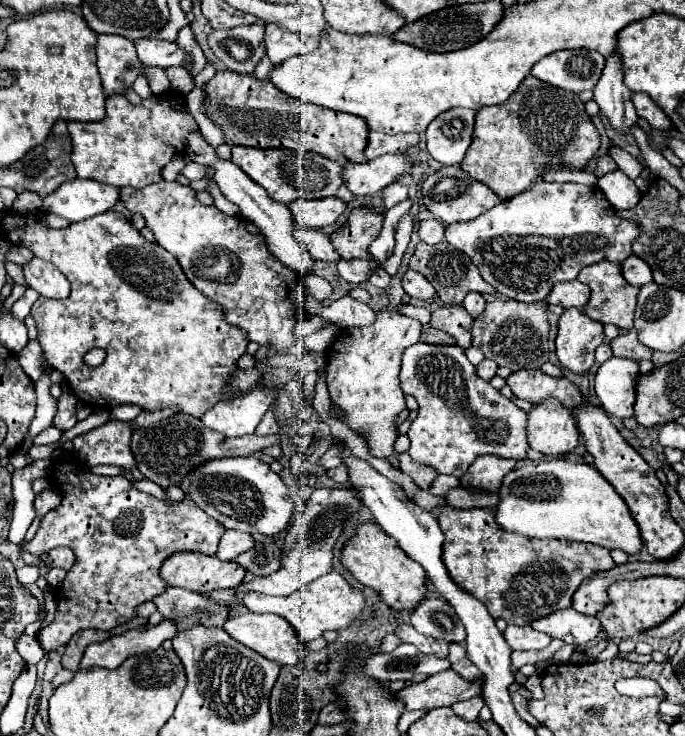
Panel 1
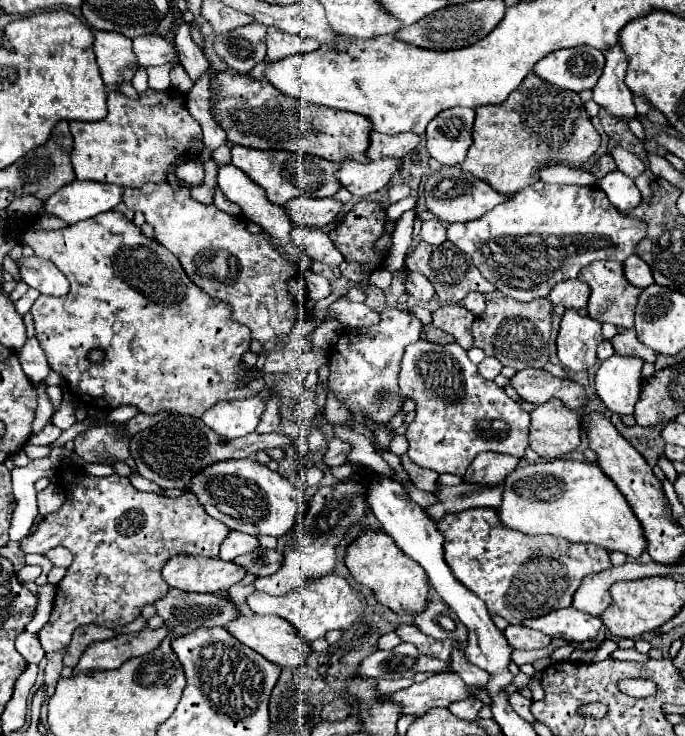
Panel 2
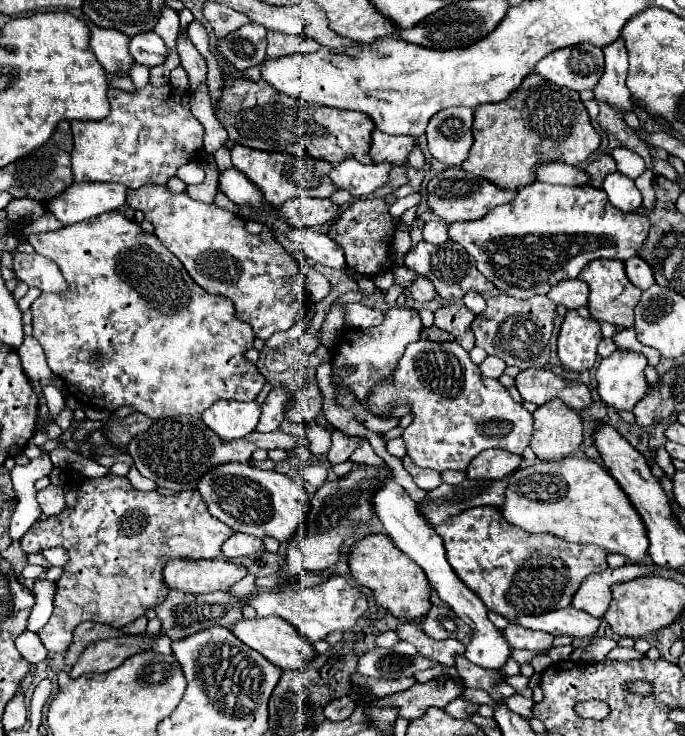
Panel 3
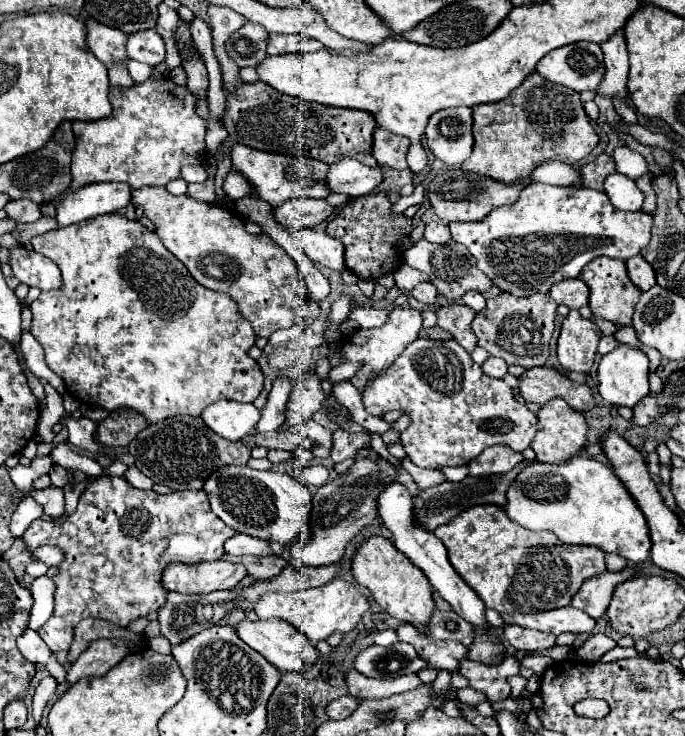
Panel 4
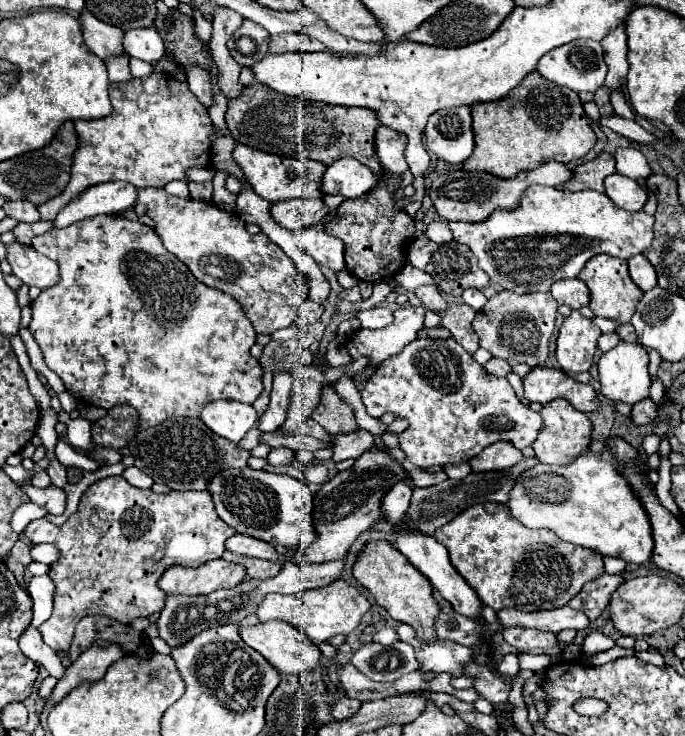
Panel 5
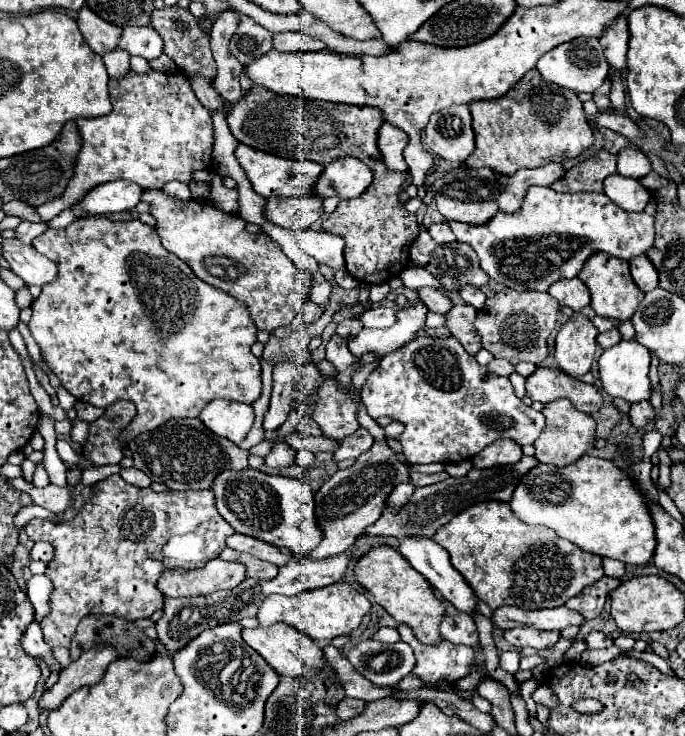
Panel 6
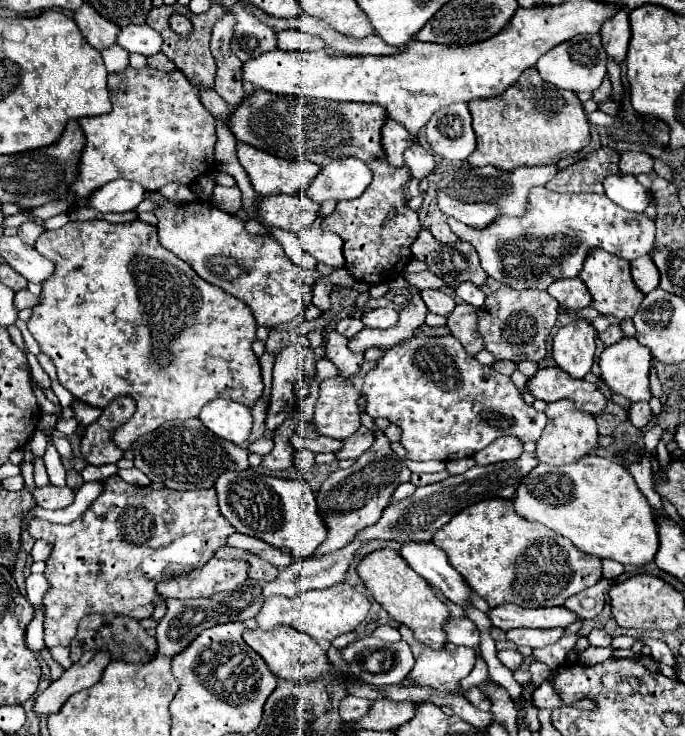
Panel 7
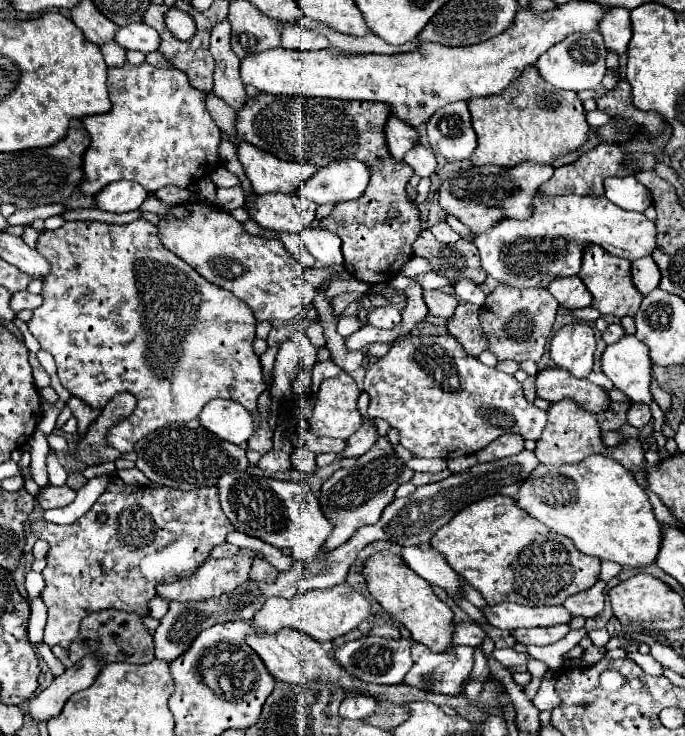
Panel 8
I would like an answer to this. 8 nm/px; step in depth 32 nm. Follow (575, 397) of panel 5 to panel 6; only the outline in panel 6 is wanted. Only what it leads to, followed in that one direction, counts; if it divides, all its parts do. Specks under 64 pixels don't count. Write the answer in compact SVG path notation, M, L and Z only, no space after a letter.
M536 368L526 378L526 396L542 404L568 398L574 408L586 414L592 414L602 406L602 396L592 384L584 384L558 368Z

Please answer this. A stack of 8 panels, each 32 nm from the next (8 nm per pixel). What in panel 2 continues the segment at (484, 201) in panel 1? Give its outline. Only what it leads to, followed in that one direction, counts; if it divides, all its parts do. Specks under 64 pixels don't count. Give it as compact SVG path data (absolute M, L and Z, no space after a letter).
M442 166L442 170L438 170L436 174L432 174L426 180L426 184L424 184L424 198L426 198L428 210L438 220L452 224L452 222L470 222L470 220L476 220L482 214L486 214L490 208L494 208L496 204L506 202L510 196L498 194L486 182L482 182L478 178L472 178L470 174L464 174L456 166Z

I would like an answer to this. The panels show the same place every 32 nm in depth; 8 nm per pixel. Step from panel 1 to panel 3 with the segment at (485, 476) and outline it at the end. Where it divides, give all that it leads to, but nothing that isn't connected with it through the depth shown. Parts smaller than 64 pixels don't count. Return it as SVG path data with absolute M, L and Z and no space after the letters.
M484 450L468 466L466 478L470 480L500 480L502 476L514 472L522 462L522 456L510 454L506 450Z

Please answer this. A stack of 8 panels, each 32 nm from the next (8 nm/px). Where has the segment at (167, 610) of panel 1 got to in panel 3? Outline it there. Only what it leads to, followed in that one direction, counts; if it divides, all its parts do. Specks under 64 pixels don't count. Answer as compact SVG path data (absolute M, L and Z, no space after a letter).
M170 590L166 600L156 606L156 614L162 620L162 632L170 640L180 640L184 636L190 636L202 628L212 628L212 626L230 626L240 620L240 610L242 604L248 604L248 598L242 602L236 600L230 592L212 592L212 594L184 594Z

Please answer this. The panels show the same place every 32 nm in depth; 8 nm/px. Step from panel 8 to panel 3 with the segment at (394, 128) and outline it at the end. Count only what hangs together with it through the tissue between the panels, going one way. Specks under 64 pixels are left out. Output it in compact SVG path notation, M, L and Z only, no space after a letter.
M374 130L372 132L372 146L370 146L368 154L374 162L388 160L396 166L404 166L408 154L412 152L412 148L416 144L418 144L418 140L414 136L390 136L380 130Z

